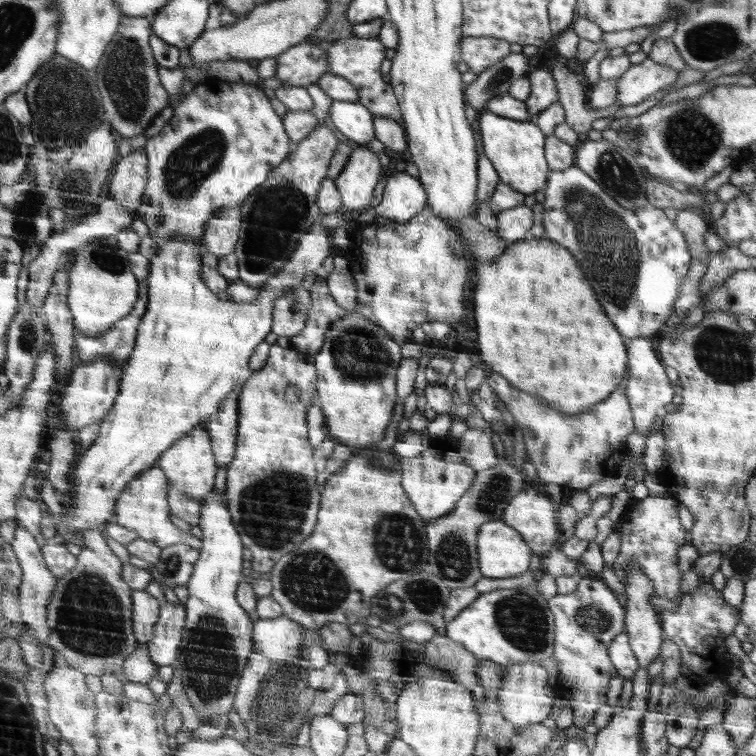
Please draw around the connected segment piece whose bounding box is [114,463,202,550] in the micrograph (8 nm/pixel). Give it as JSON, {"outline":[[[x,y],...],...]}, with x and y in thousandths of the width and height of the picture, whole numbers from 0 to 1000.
{"outline":[[[209,612],[201,614],[201,619],[188,624],[185,630],[176,635],[164,646],[159,661],[153,661],[151,672],[153,692],[177,701],[185,712],[206,718],[213,726],[228,720],[249,720],[259,728],[267,725],[267,714],[254,708],[251,702],[243,702],[225,687],[226,676],[221,661],[221,631]]]}

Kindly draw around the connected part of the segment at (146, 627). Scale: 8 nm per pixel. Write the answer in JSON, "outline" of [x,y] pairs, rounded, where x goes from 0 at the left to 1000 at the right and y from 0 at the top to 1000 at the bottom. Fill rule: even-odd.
{"outline":[[[190,779],[179,780],[175,787],[175,827],[179,847],[184,853],[205,844],[205,825],[213,806],[209,794]]]}

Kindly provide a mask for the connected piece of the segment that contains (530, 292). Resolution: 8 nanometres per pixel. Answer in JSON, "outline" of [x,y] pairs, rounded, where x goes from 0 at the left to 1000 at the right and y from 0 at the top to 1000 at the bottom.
{"outline":[[[725,315],[704,316],[697,319],[685,319],[669,327],[667,335],[655,341],[649,348],[636,351],[631,356],[631,368],[627,382],[627,421],[630,421],[630,431],[632,431],[632,458],[635,458],[635,471],[630,476],[643,479],[648,484],[648,492],[659,492],[668,503],[677,503],[676,508],[683,508],[683,513],[693,513],[693,519],[704,519],[712,521],[717,526],[725,529],[725,534],[730,534],[730,540],[741,540],[741,545],[751,545],[751,549],[762,549],[779,544],[788,534],[803,528],[810,519],[815,517],[817,508],[825,503],[828,489],[832,489],[832,474],[828,474],[828,455],[823,450],[820,439],[815,439],[812,429],[802,421],[796,405],[791,402],[783,380],[770,357],[762,352],[762,341],[754,336],[754,331],[728,319]]]}

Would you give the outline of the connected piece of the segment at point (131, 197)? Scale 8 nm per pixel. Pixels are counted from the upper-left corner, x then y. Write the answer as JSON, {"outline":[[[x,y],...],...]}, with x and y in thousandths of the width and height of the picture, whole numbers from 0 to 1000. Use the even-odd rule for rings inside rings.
{"outline":[[[190,198],[160,206],[148,231],[142,261],[175,280],[185,272],[196,238],[196,212]]]}

